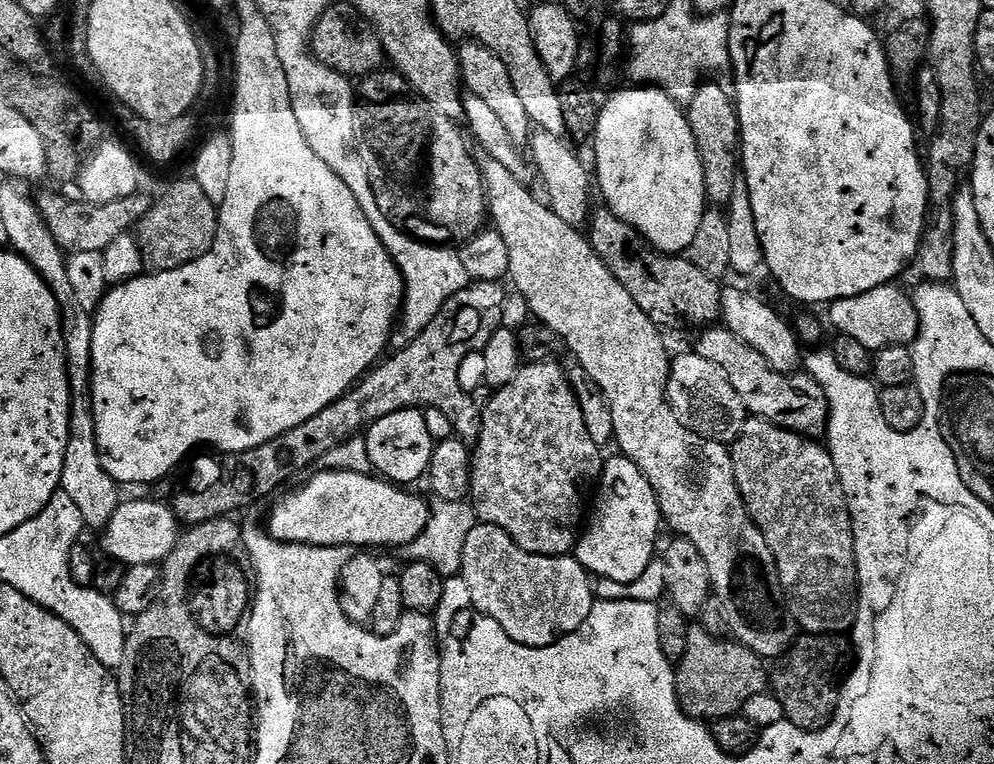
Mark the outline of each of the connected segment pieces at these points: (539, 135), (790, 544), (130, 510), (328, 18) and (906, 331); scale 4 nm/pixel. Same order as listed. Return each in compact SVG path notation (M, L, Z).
M533 131L530 136L530 160L538 176L544 179L543 195L548 207L558 214L558 218L562 218L562 222L566 222L566 226L583 229L589 223L590 209L593 207L594 180L589 165L588 168L584 165L583 158L571 148L573 145L567 139L560 139L564 138L555 132Z
M749 418L745 420L744 425L742 426L742 430L736 435L736 439L732 441L730 445L730 451L732 453L732 465L734 466L734 478L736 479L736 485L738 486L738 490L740 491L740 497L744 499L744 505L747 506L748 512L752 515L752 520L757 526L760 528L760 532L766 538L766 542L768 543L768 549L772 552L772 557L774 558L774 562L776 563L776 573L778 574L778 578L780 579L780 590L784 598L784 602L786 605L786 612L789 617L792 616L797 620L798 623L801 624L803 631L805 633L810 632L822 632L825 634L836 634L841 631L840 628L844 623L846 625L853 619L853 615L856 611L857 606L857 581L856 581L856 555L854 554L854 538L852 537L852 519L850 518L850 514L848 513L848 503L846 502L846 498L844 497L844 491L842 490L842 482L838 478L838 470L834 466L834 462L832 461L832 455L829 454L827 447L819 439L805 436L799 432L791 432L789 428L782 428L779 424L772 424L769 420L761 420L759 418Z
M128 500L120 502L114 510L112 517L102 529L104 535L104 556L111 558L121 565L131 566L133 564L154 564L159 565L168 557L177 540L182 535L181 525L178 523L175 514L167 503L159 504L156 500Z
M333 2L326 11L318 18L318 22L312 31L312 38L310 41L310 51L319 64L325 64L330 70L342 73L343 76L349 78L363 78L371 76L372 73L381 71L382 65L385 63L386 53L380 36L377 34L375 28L352 7L351 3Z
M895 283L880 284L877 288L831 301L826 308L829 322L837 328L837 333L855 338L870 350L885 348L888 344L911 345L920 329L920 315L916 313L913 297L896 287Z

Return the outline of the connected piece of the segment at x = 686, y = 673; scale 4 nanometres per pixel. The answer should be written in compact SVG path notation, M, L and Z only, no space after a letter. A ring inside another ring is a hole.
M699 626L689 627L688 645L674 668L676 700L680 704L680 709L693 720L701 722L722 720L726 716L739 713L745 698L753 696L756 692L765 691L766 668L760 664L763 664L761 657L749 650L745 644L732 638L712 636L705 628Z

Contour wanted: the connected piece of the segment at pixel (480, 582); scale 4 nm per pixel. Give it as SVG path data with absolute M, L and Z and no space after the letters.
M478 522L470 530L466 536L465 549L462 550L460 571L468 587L468 599L473 609L479 615L494 618L494 622L498 622L498 626L502 626L502 630L514 638L514 642L531 648L553 644L561 636L576 632L582 622L586 622L592 609L594 584L589 572L576 561L575 555L530 554L514 543L497 524Z

